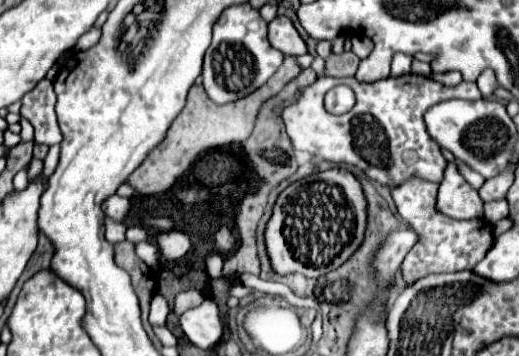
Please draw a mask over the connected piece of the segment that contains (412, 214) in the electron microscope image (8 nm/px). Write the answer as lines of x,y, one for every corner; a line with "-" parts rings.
409,179
401,187
391,191
393,201
397,205
399,215
419,233
419,243
407,253
401,269
407,283
413,283
419,277
429,273
453,273
461,269
473,269
485,253
491,249
493,233
485,221
457,221
443,215
437,209
437,183
423,181
423,179

